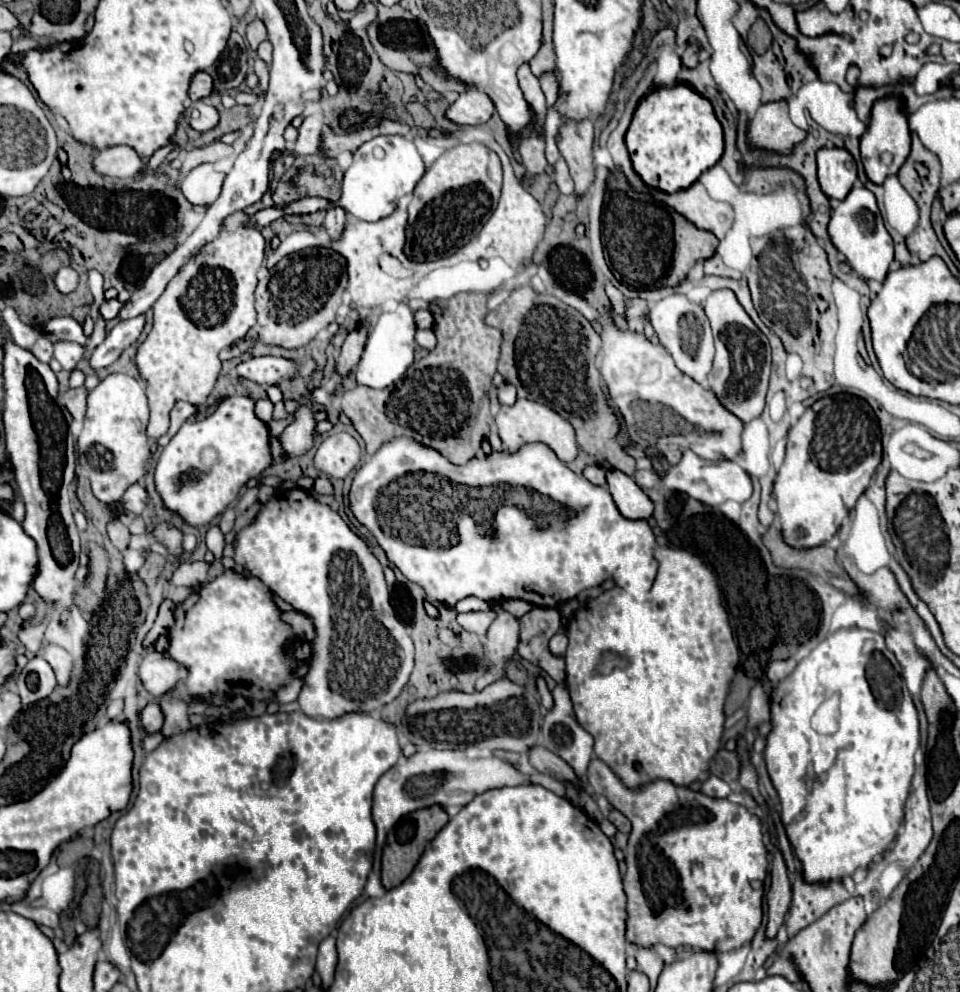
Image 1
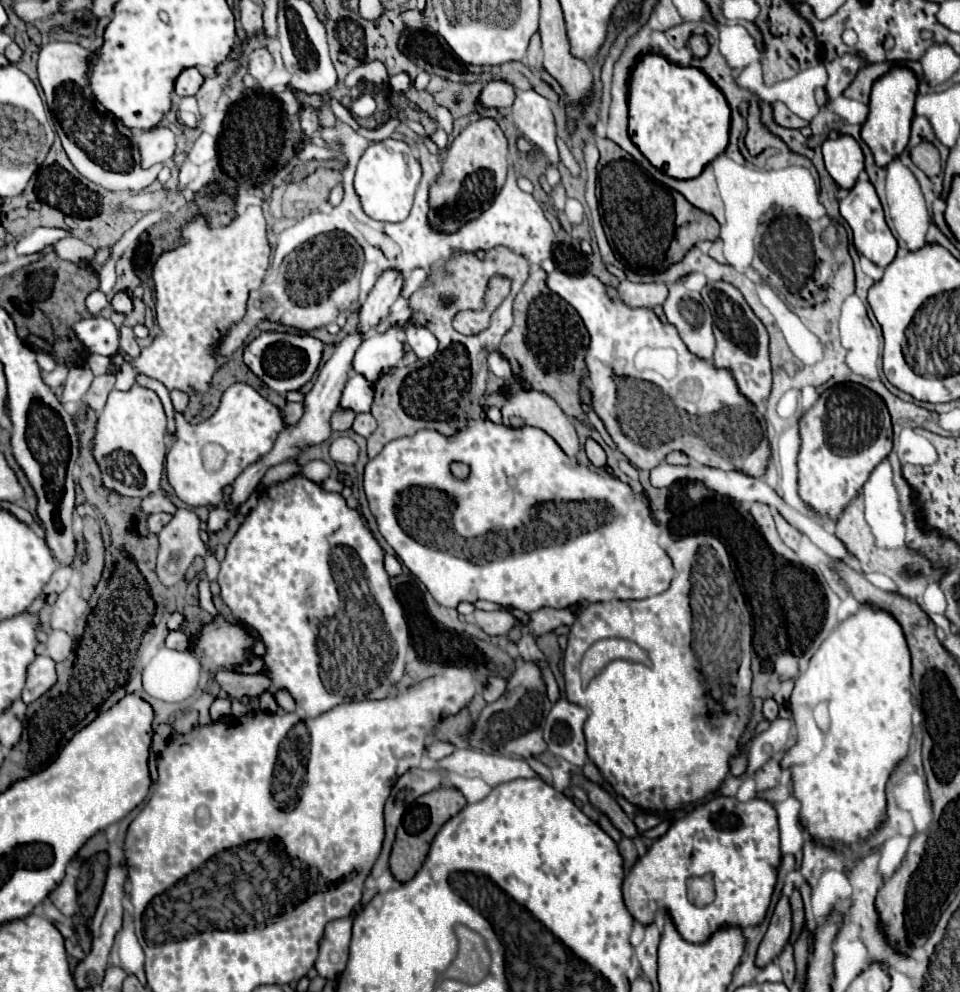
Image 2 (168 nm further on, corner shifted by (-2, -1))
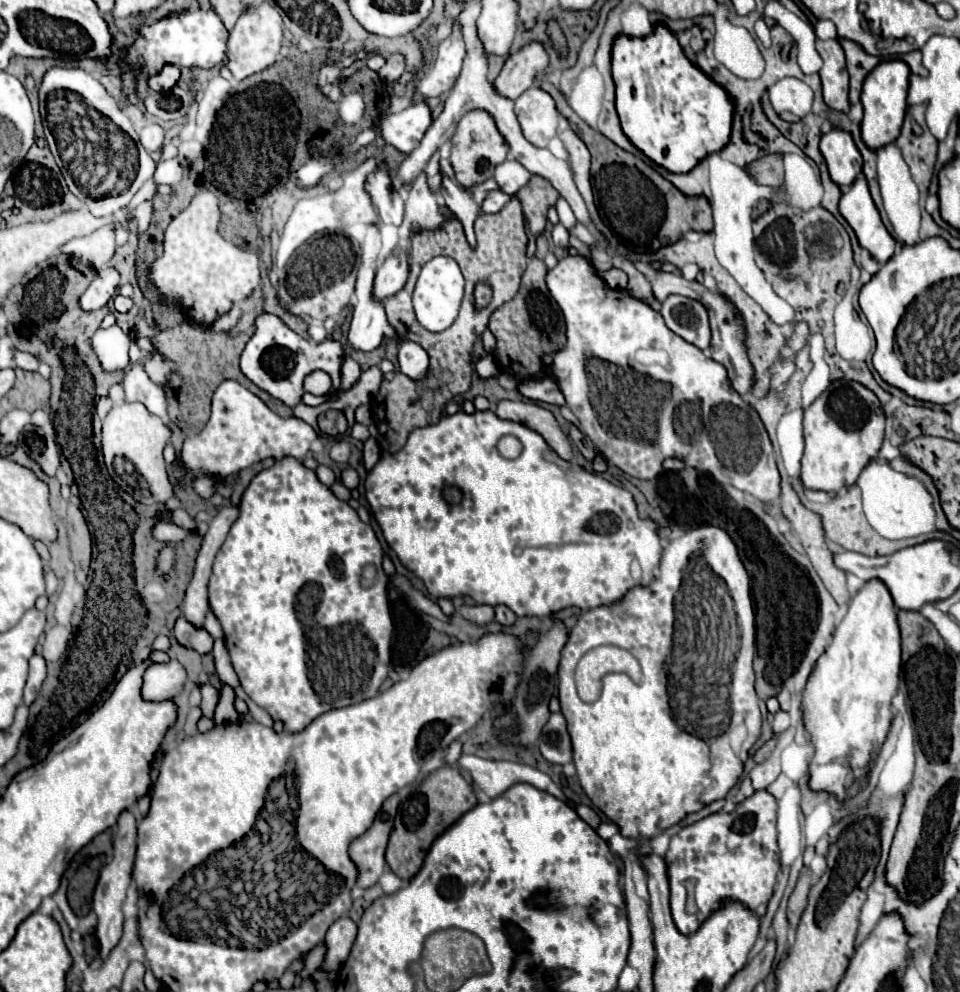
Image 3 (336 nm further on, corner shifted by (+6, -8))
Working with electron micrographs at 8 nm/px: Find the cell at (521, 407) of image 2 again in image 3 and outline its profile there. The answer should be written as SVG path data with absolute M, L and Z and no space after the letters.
M502 400L496 406L496 414L506 420L520 422L538 434L544 436L544 440L550 444L550 448L564 460L572 458L572 444L570 438L560 430L554 414L538 404L522 402L522 400Z

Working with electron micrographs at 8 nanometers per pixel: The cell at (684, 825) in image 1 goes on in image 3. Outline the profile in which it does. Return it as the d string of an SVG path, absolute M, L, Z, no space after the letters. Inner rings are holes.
M766 790L754 792L740 802L734 812L716 812L692 826L682 828L670 840L666 854L670 878L670 906L672 916L682 934L692 934L720 906L722 900L742 900L750 910L768 902L780 870L778 830L776 830L778 802ZM684 880L696 880L696 914L686 914Z

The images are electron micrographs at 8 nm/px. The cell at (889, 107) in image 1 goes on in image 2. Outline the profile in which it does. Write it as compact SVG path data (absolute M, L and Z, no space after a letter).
M894 67L890 73L886 73L874 83L870 95L870 113L866 123L862 125L862 139L870 147L878 167L886 167L906 149L910 139L910 123L914 117L916 91L918 91L918 79L906 67Z

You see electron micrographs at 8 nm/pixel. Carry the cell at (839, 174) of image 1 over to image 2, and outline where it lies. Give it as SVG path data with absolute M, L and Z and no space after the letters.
M842 135L838 139L828 139L822 145L822 155L826 163L826 171L836 181L840 189L852 189L856 183L860 171L864 169L864 153L860 145L848 137Z

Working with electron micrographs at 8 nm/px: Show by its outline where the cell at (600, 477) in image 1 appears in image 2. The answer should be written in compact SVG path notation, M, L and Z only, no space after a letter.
M592 439L586 441L586 455L592 461L592 465L606 467L606 453L604 453L604 449L596 441L592 441Z

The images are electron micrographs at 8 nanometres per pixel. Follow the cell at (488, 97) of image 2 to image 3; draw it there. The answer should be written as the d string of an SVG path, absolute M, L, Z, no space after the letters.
M530 42L506 58L502 72L494 82L494 88L502 96L516 100L524 90L534 86L534 82L546 70L546 66L548 66L548 52L544 44Z

